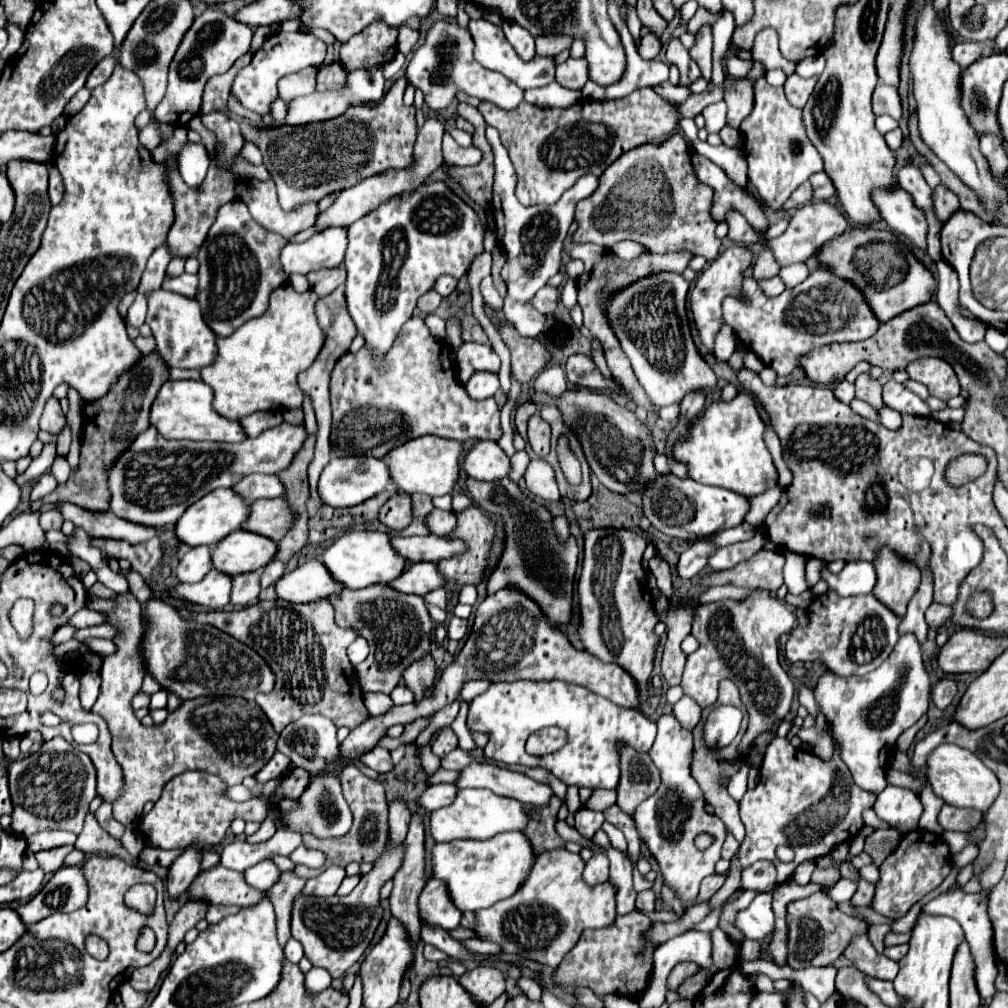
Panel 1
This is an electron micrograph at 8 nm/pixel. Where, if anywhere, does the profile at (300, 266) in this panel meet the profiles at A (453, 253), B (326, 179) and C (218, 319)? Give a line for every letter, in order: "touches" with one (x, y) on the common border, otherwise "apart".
A: touches (347, 244)
B: apart
C: touches (279, 260)

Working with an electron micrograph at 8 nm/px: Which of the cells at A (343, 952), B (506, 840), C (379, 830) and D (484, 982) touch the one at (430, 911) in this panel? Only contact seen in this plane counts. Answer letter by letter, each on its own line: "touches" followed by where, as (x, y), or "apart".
A: apart
B: touches (448, 893)
C: apart
D: apart

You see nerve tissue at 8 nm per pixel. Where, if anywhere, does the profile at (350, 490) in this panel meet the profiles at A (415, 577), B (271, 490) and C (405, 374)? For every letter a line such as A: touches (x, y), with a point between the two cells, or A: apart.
A: apart
B: apart
C: touches (358, 455)

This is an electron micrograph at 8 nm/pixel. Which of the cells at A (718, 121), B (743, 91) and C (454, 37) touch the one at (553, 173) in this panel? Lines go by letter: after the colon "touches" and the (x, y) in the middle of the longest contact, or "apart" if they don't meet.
A: touches (709, 104)
B: touches (723, 92)
C: touches (500, 107)

